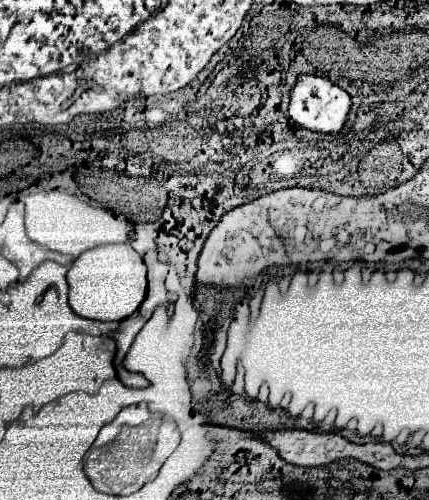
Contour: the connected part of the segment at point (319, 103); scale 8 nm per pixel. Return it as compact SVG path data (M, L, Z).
M300 76L296 86L290 92L288 114L292 116L294 122L298 122L308 130L322 132L322 134L340 134L342 128L346 126L350 108L352 108L350 96L330 80L320 76Z

